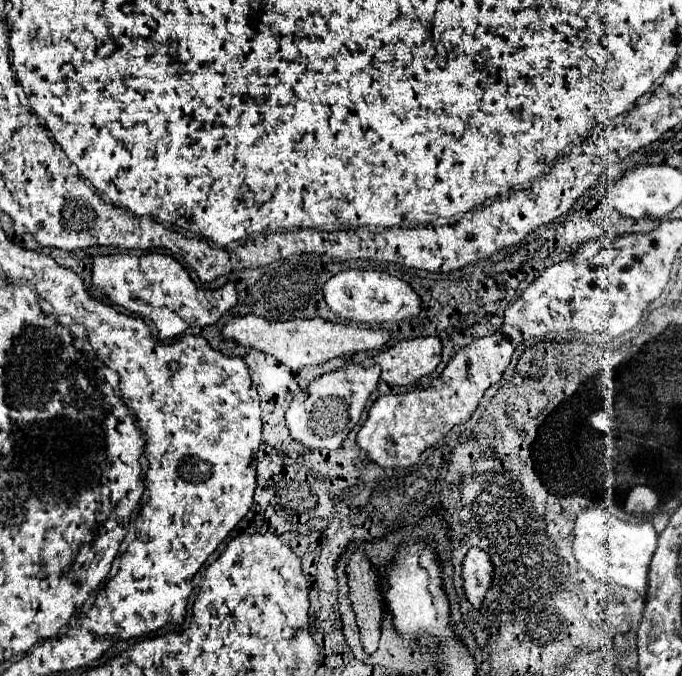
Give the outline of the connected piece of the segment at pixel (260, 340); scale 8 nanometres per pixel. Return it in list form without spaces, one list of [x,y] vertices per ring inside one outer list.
[[[244,315],[234,317],[226,323],[222,329],[222,337],[226,341],[234,341],[242,347],[250,347],[262,353],[268,353],[276,357],[280,363],[288,365],[290,369],[302,369],[302,367],[314,367],[322,365],[334,357],[350,357],[360,351],[372,351],[380,349],[390,333],[382,329],[362,329],[362,327],[346,327],[336,325],[326,319],[292,319],[284,323],[268,323],[262,317],[256,315]]]

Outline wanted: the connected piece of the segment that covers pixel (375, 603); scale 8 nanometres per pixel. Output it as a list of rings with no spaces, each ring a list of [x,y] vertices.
[[[356,551],[350,557],[346,573],[348,573],[348,585],[350,585],[350,601],[360,627],[364,651],[374,653],[378,649],[380,621],[382,621],[382,605],[378,595],[376,571],[372,569],[364,553]]]

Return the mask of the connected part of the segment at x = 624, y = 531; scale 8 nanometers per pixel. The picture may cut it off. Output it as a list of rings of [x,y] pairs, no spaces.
[[[588,509],[584,513],[580,513],[580,517],[576,519],[576,527],[574,527],[574,557],[580,561],[582,567],[586,567],[590,573],[594,573],[598,579],[602,579],[604,583],[618,583],[624,587],[634,589],[642,599],[646,599],[648,595],[648,561],[646,557],[652,557],[658,545],[658,535],[652,527],[650,521],[640,521],[640,523],[626,523],[614,515],[608,515],[606,509]]]

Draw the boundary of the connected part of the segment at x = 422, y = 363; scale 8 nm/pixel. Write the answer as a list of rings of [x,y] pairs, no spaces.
[[[414,337],[398,341],[388,351],[368,357],[362,365],[380,365],[380,379],[386,385],[410,385],[438,367],[440,351],[442,345],[438,337]]]

